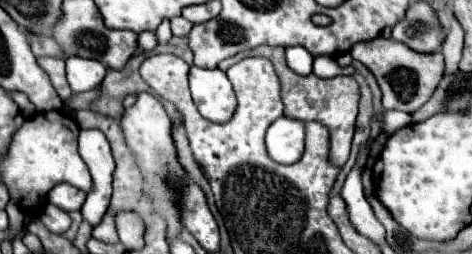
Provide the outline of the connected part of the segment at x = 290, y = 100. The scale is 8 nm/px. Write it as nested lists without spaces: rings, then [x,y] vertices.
[[[254,47],[250,49],[248,53],[238,53],[230,59],[224,59],[218,69],[226,71],[228,67],[232,67],[232,63],[238,63],[242,61],[244,57],[254,57],[254,55],[260,55],[260,57],[268,57],[274,67],[276,67],[276,73],[282,81],[282,101],[284,101],[284,115],[288,117],[296,117],[300,121],[320,121],[324,123],[328,129],[330,129],[330,159],[342,167],[346,161],[348,161],[348,155],[350,155],[350,145],[352,145],[352,137],[354,137],[354,123],[356,123],[356,115],[358,115],[358,99],[360,99],[360,87],[356,83],[354,77],[344,77],[344,75],[338,75],[338,77],[332,77],[332,79],[320,79],[316,77],[314,73],[302,77],[298,73],[294,73],[288,65],[286,65],[286,55],[284,55],[284,49],[282,47]]]

